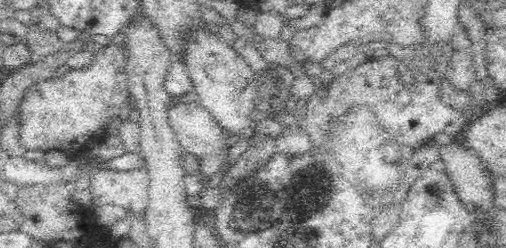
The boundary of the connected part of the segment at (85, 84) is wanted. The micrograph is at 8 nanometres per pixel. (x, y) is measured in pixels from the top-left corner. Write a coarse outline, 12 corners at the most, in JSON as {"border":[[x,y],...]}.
{"border":[[124,43],[30,86],[25,150],[78,156],[129,100]]}

